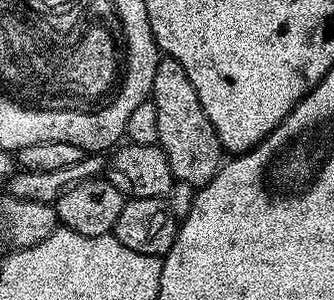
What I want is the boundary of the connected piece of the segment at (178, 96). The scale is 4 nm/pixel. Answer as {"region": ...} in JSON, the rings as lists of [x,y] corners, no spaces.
{"region":[[[161,58],[154,70],[152,95],[154,110],[158,110],[158,146],[166,154],[173,177],[184,184],[203,186],[214,178],[222,163],[220,139],[186,78],[186,70],[177,60]]]}

